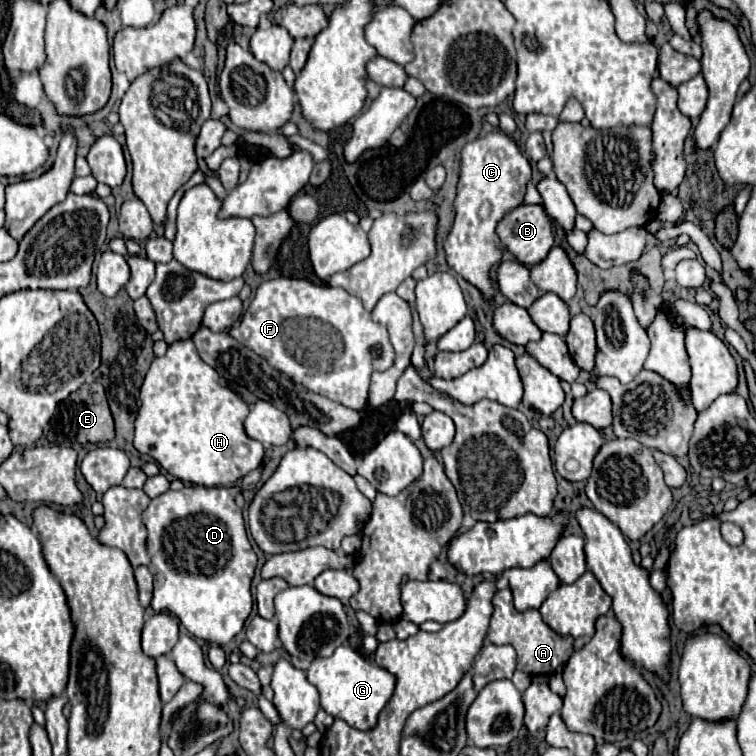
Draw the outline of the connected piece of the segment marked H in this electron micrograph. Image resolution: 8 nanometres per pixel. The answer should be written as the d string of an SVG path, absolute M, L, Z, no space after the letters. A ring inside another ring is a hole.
M191 340L173 342L165 356L155 358L141 386L141 408L135 420L133 446L139 454L151 456L171 476L197 486L229 486L255 470L265 454L261 442L249 438L243 430L243 420L249 414L247 404L229 388L221 386L219 374L205 364Z

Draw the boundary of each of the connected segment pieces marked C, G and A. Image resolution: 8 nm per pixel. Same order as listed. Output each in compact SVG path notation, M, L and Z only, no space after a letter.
M493 130L463 148L461 178L455 198L455 222L445 240L447 264L467 282L477 286L483 296L493 296L495 288L489 280L489 270L501 260L501 242L495 228L505 212L523 202L525 186L531 180L531 164L521 154L511 136Z
M339 646L327 658L315 658L307 670L307 678L321 694L321 708L333 718L343 718L349 726L359 730L369 730L377 724L377 714L395 690L395 676L363 658L351 646Z
M503 588L497 590L493 596L493 618L491 618L491 628L489 628L489 642L493 644L511 644L517 650L517 670L527 672L531 676L535 674L555 674L561 672L573 654L573 638L571 636L561 636L553 632L543 620L539 610L527 610L527 612L517 612L513 608L513 598L511 590Z

